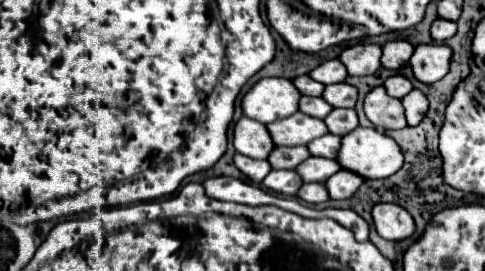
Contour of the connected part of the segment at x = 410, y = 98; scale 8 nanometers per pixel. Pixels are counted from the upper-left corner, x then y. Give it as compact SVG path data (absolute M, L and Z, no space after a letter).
M413 89L413 91L407 93L401 101L403 101L403 107L405 107L407 125L411 125L411 127L419 125L419 123L423 121L423 117L425 117L427 109L429 109L429 101L427 101L427 97L425 97L421 91Z

